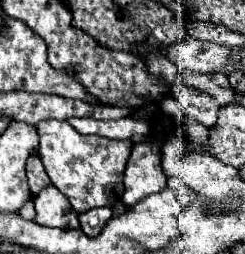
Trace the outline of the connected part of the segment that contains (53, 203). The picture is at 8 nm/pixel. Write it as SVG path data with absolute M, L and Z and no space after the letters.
M45 187L35 201L35 223L43 227L59 227L59 229L79 229L77 213L73 211L69 199L55 187Z

